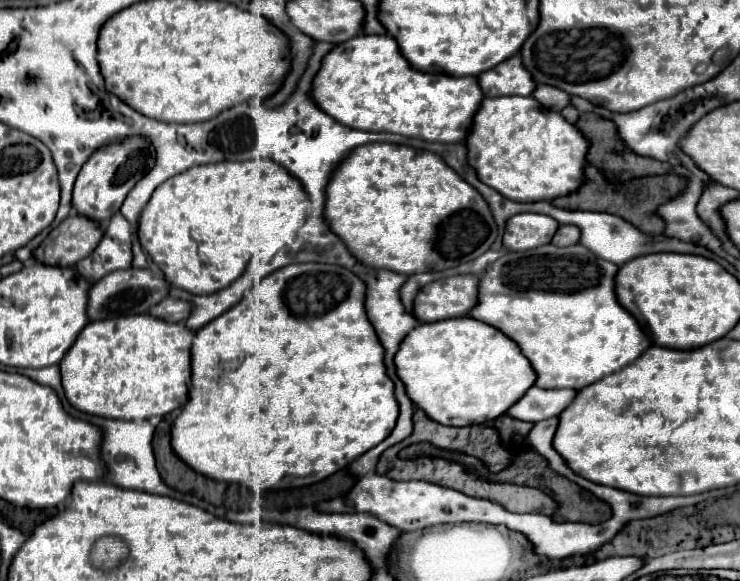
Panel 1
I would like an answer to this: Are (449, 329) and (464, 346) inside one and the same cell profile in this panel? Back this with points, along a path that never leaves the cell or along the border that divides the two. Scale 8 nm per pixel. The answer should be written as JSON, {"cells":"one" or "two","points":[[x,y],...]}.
{"cells":"one","points":[[462,346]]}

